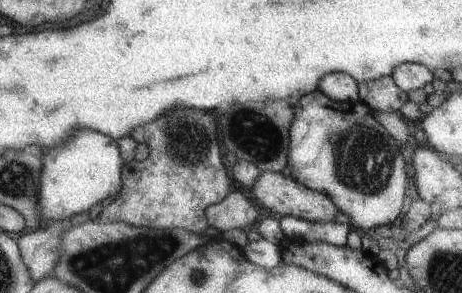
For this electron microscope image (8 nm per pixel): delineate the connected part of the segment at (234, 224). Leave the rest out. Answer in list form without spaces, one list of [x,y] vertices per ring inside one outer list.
[[[236,190],[228,192],[224,199],[206,206],[203,214],[208,227],[214,227],[219,233],[234,228],[248,230],[258,221],[256,207]]]

